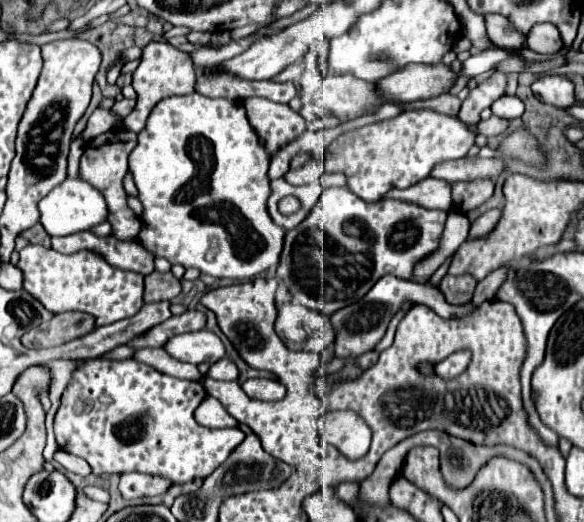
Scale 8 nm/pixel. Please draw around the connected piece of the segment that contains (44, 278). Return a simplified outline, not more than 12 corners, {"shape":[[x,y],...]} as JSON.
{"shape":[[26,245],[24,289],[96,327],[144,305],[144,277],[100,253]]}

